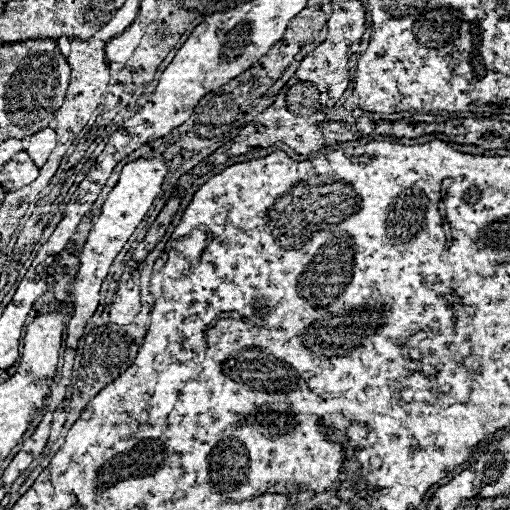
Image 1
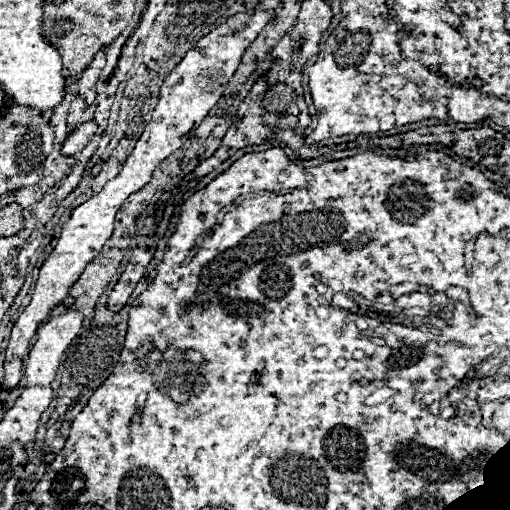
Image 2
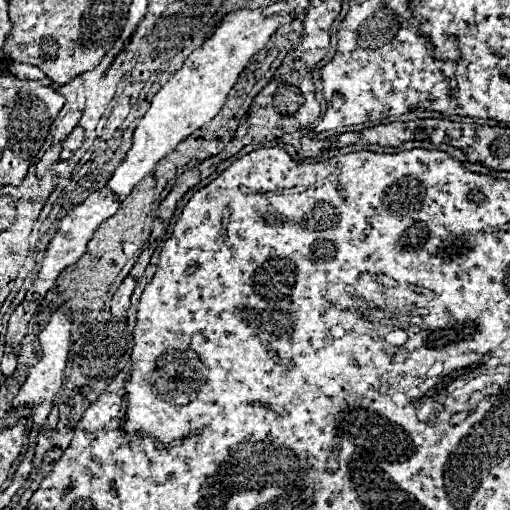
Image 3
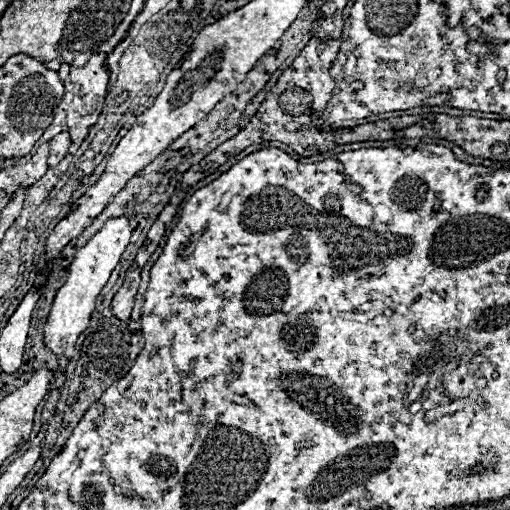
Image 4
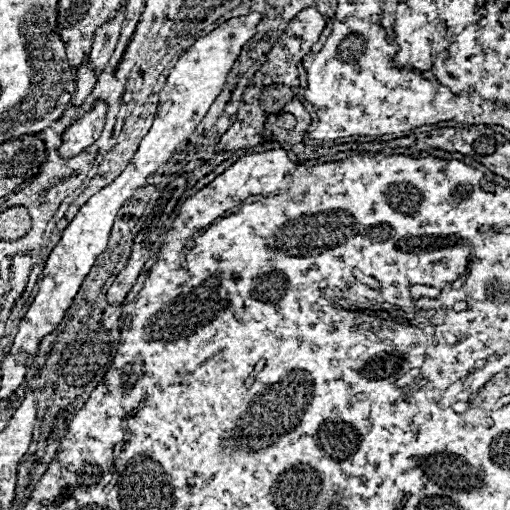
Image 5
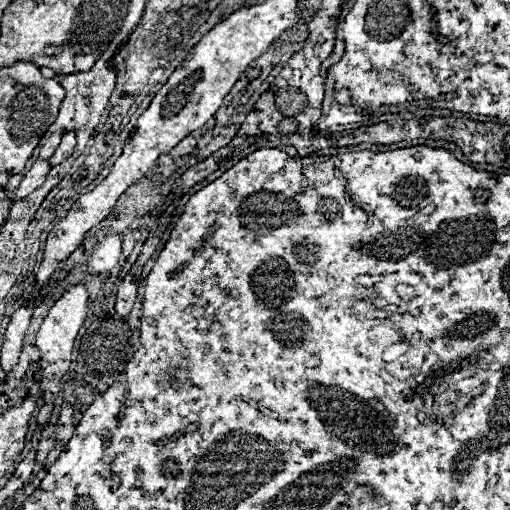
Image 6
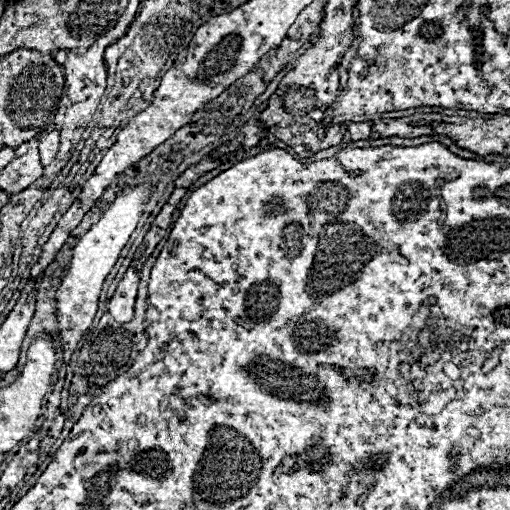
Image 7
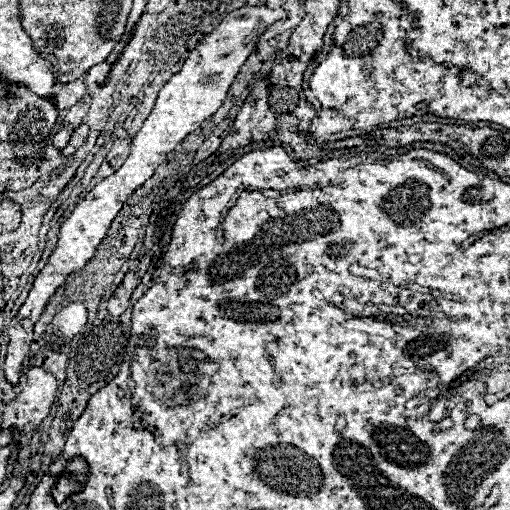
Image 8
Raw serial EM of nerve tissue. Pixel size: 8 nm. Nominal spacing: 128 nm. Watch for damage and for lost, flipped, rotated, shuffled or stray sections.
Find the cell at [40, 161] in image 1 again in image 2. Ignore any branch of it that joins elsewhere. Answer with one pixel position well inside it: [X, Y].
[79, 139]

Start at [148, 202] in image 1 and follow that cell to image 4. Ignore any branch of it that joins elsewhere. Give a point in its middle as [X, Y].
[75, 302]

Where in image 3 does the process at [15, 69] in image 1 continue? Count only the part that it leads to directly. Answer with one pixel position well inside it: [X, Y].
[12, 118]

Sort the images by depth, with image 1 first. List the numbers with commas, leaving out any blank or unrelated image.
1, 7, 4, 6, 3, 8, 2, 5

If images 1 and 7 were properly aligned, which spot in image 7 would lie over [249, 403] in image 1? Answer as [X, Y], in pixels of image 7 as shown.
[249, 403]

